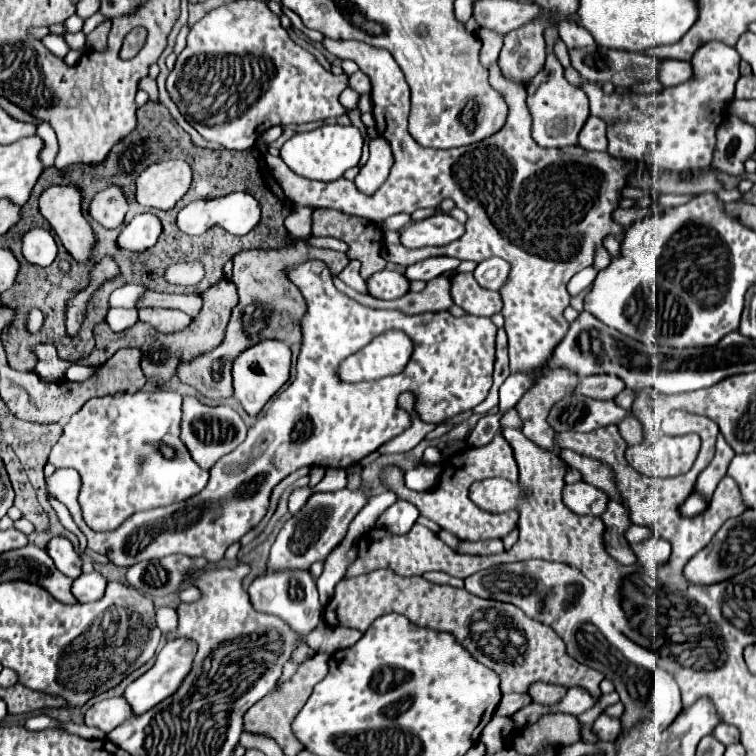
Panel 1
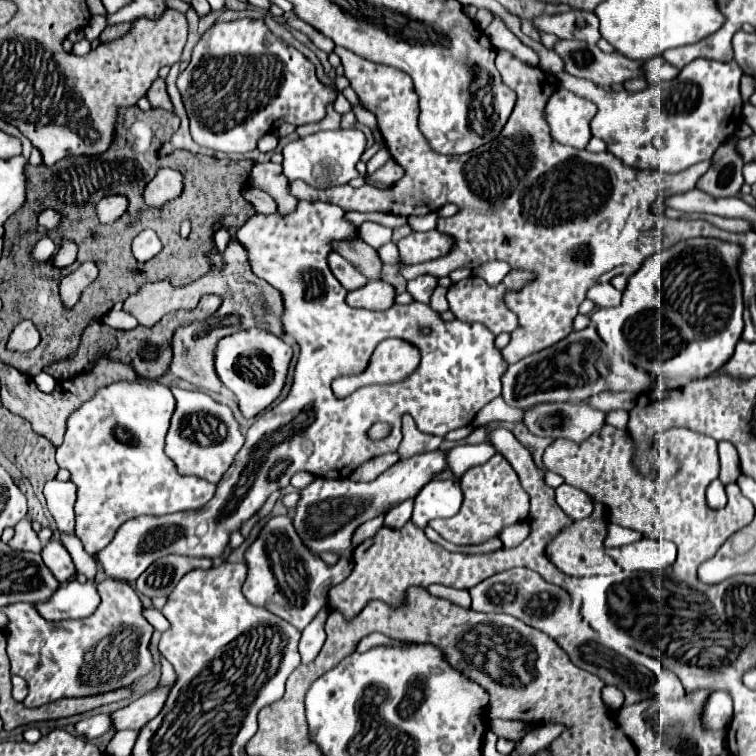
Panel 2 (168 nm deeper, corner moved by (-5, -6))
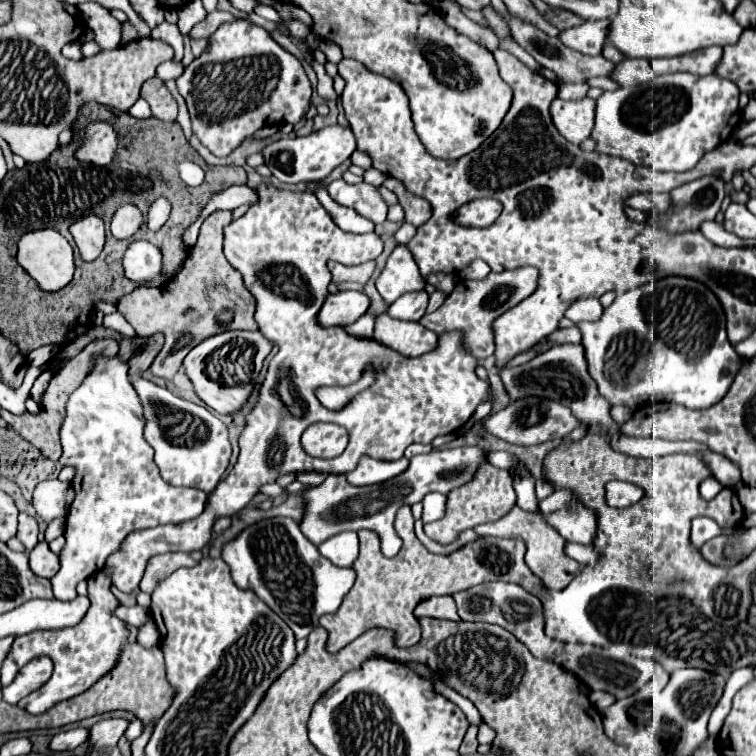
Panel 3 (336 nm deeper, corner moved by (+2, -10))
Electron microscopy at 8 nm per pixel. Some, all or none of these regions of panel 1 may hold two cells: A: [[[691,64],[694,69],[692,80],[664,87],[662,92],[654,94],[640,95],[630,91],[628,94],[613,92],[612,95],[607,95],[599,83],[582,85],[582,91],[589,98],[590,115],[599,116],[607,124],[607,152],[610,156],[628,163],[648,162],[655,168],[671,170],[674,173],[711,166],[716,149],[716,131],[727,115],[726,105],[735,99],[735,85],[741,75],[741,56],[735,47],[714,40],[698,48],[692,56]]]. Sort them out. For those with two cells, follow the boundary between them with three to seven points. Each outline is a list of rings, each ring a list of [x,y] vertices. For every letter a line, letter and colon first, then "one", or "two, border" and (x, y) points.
A: one

